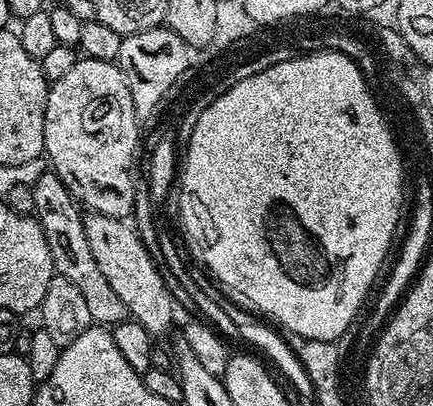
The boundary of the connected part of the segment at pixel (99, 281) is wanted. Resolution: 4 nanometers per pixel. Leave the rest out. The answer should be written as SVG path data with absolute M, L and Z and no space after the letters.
M43 171L37 181L32 184L35 195L33 213L37 222L43 227L43 235L47 235L47 247L51 247L51 259L56 276L71 279L75 287L79 287L87 308L91 311L91 319L102 327L112 327L129 317L127 307L115 295L111 283L99 271L99 263L95 263L95 255L91 255L91 246L87 243L85 223L82 210L71 191L52 171Z

